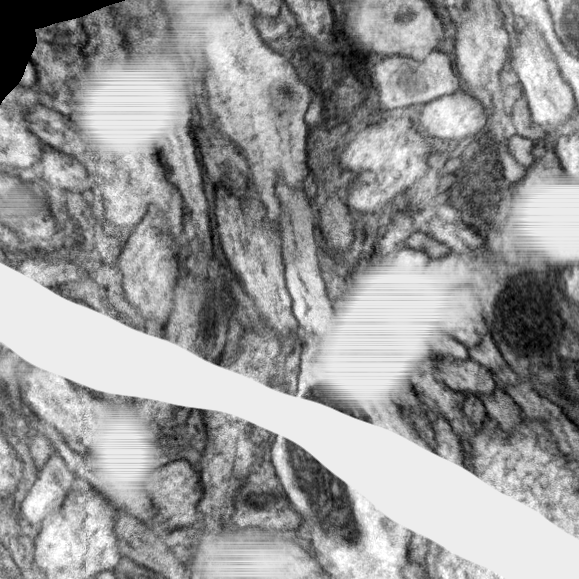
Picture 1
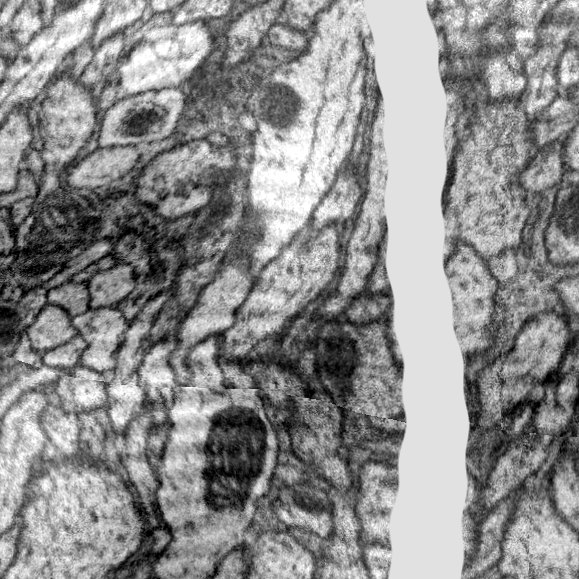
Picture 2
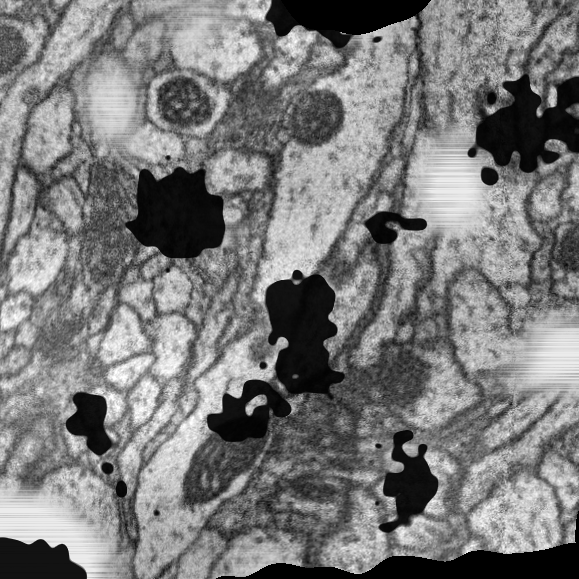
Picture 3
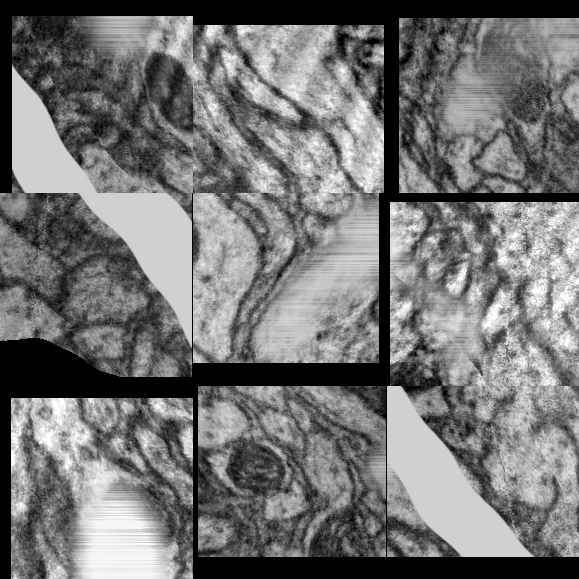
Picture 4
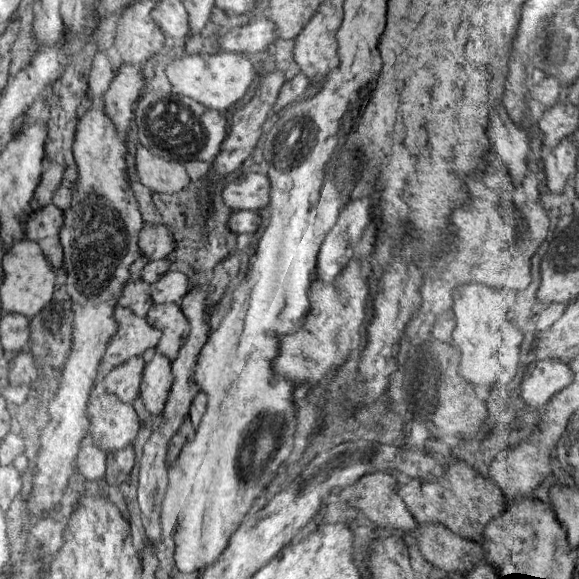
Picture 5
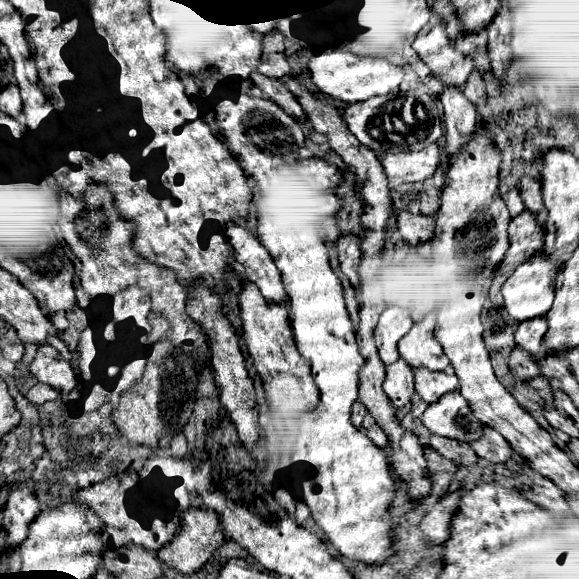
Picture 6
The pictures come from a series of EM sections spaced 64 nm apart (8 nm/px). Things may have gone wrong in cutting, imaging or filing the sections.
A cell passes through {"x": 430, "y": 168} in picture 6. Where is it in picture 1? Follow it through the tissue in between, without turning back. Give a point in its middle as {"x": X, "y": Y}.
{"x": 455, "y": 116}

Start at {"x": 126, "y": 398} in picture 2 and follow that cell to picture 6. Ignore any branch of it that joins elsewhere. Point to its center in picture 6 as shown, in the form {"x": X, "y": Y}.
{"x": 398, "y": 382}

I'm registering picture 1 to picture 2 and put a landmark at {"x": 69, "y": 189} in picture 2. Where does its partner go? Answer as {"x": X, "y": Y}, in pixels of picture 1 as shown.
{"x": 474, "y": 132}

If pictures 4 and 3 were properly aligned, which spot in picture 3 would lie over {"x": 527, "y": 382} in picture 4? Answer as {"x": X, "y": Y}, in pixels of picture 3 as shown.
{"x": 488, "y": 223}

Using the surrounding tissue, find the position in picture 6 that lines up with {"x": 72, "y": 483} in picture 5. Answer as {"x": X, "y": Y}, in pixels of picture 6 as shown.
{"x": 522, "y": 458}

